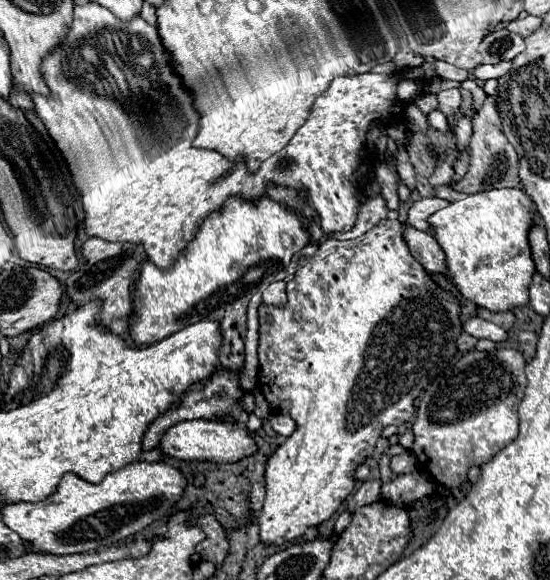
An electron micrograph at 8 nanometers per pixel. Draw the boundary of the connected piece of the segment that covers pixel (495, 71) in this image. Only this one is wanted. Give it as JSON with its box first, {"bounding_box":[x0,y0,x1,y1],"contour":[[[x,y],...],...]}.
{"bounding_box":[473,62,511,82],"contour":[[[499,62],[495,66],[491,64],[483,64],[483,66],[477,66],[473,70],[473,78],[479,80],[479,82],[485,82],[489,78],[501,78],[503,74],[507,74],[511,70],[511,62]]]}

